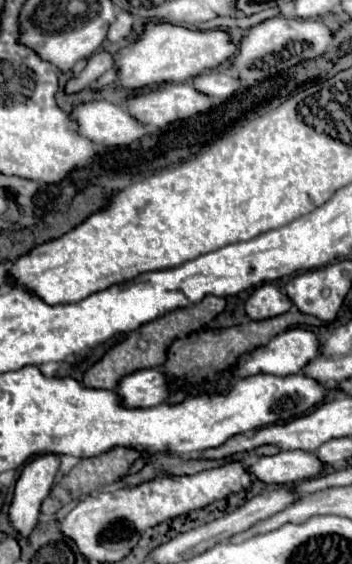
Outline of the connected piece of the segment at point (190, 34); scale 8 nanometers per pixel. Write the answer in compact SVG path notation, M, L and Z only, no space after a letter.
M149 22L145 32L133 44L125 46L115 66L119 68L119 84L125 88L145 88L157 86L161 82L185 82L207 68L215 68L227 62L235 54L235 44L225 32L201 32L183 26L173 26L167 22L153 24Z

